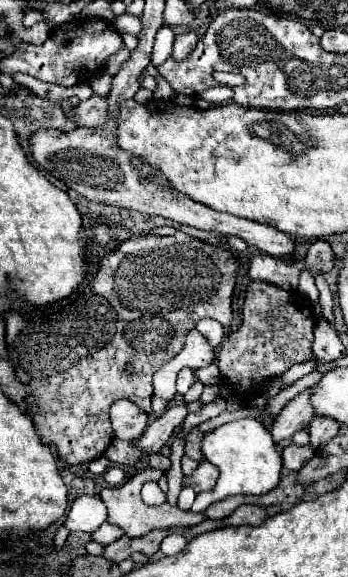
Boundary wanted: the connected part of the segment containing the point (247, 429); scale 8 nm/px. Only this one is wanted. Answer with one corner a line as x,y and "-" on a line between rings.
243,417
209,431
203,437
201,447
205,459
217,465
221,483
225,481
225,493
231,495
263,495
271,491
281,479
281,455
271,439
271,433
253,417

